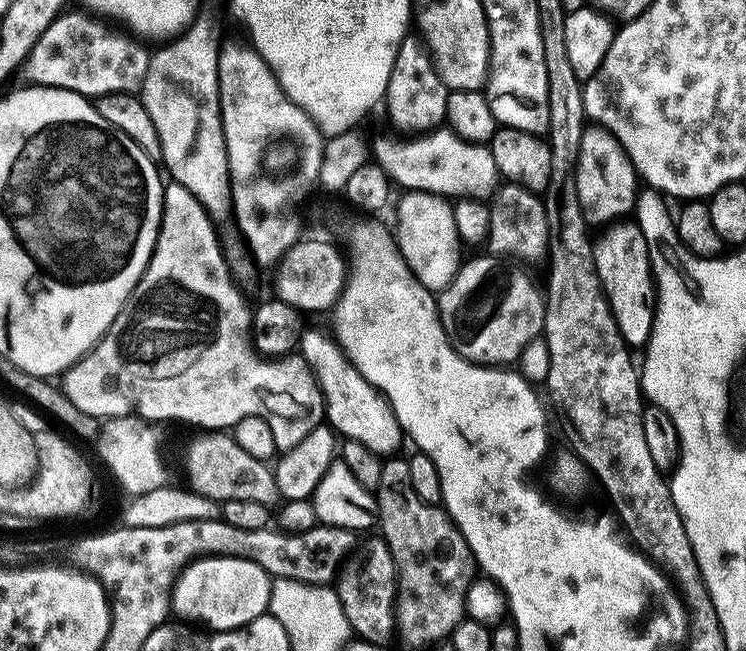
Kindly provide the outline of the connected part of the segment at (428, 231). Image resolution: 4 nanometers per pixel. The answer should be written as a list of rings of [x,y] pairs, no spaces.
[[[408,190],[403,195],[400,205],[396,208],[396,228],[394,224],[396,245],[400,248],[402,258],[410,266],[414,278],[418,278],[418,282],[422,282],[422,286],[426,286],[433,294],[439,294],[455,278],[456,271],[460,269],[462,263],[460,235],[454,224],[455,207],[445,197],[433,192]]]

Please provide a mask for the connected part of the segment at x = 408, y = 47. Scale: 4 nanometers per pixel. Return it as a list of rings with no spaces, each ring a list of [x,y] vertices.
[[[405,35],[400,43],[398,54],[394,58],[394,70],[390,70],[390,82],[384,91],[383,107],[388,107],[388,120],[397,128],[400,134],[427,134],[437,131],[446,120],[446,102],[448,101],[449,88],[442,82],[432,65],[432,59],[423,43],[415,35]]]

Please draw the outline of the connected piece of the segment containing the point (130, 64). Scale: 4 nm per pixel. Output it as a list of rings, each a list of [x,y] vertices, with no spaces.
[[[65,11],[60,14],[46,31],[38,38],[36,45],[32,48],[32,52],[29,53],[26,59],[26,63],[23,65],[22,72],[28,75],[27,83],[32,86],[39,86],[42,88],[65,88],[71,92],[76,92],[80,96],[86,96],[89,98],[95,98],[104,95],[105,92],[130,92],[133,94],[139,93],[142,86],[142,78],[146,78],[146,66],[148,65],[148,57],[150,55],[149,49],[144,49],[138,44],[134,44],[127,35],[119,36],[116,32],[107,32],[97,19],[91,18],[87,20],[86,17],[76,13]]]

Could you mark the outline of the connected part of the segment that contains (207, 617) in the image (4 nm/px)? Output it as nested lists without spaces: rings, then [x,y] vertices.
[[[234,556],[201,557],[181,573],[172,592],[173,613],[183,621],[202,622],[211,631],[247,627],[250,621],[267,613],[272,594],[272,578],[257,563]]]

